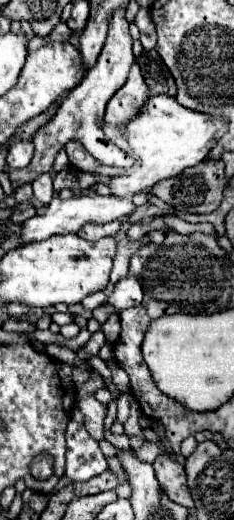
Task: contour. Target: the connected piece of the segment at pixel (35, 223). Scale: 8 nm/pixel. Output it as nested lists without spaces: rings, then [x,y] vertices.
[[[86,193],[80,197],[70,197],[70,199],[60,199],[54,195],[54,199],[50,201],[50,205],[44,209],[44,213],[34,215],[32,219],[24,221],[24,229],[22,229],[22,241],[24,243],[32,243],[32,241],[44,241],[48,237],[52,237],[54,233],[78,233],[86,223],[110,223],[114,219],[124,221],[126,215],[130,215],[136,209],[136,205],[130,199],[124,197],[102,197],[96,193]]]

